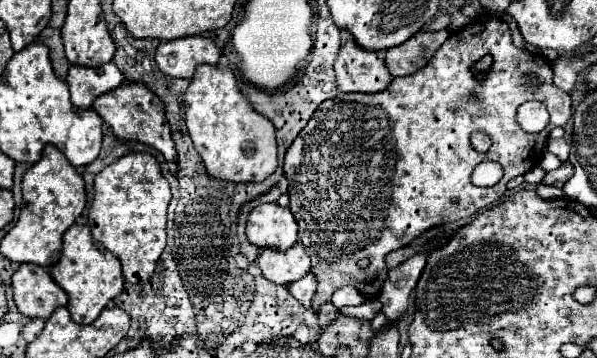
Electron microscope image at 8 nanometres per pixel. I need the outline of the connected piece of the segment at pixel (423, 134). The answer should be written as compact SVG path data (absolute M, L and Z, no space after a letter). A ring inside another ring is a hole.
M499 17L475 19L457 35L451 35L431 57L431 61L407 77L393 77L387 89L379 93L341 93L335 99L327 99L309 119L305 129L297 135L293 145L285 153L285 177L289 181L289 209L299 225L299 243L305 245L313 263L313 273L319 279L317 293L313 297L313 311L319 311L323 303L331 299L339 287L353 285L367 297L377 297L387 277L385 255L409 245L423 231L441 223L455 223L459 219L475 215L479 209L491 205L507 191L507 181L527 173L539 165L543 149L553 127L563 127L571 117L571 97L553 85L551 63L519 49L511 41L509 27ZM491 53L491 67L477 77L473 67L483 55ZM533 73L539 77L541 87L537 91L525 91L523 75ZM475 93L481 101L469 103L469 95ZM535 99L545 103L551 121L535 135L521 131L515 123L515 111L521 103ZM473 131L483 131L493 141L489 151L479 153L473 149L469 137ZM483 161L495 161L503 167L503 179L493 187L477 187L471 183L473 169ZM369 257L369 267L361 269L359 259Z

